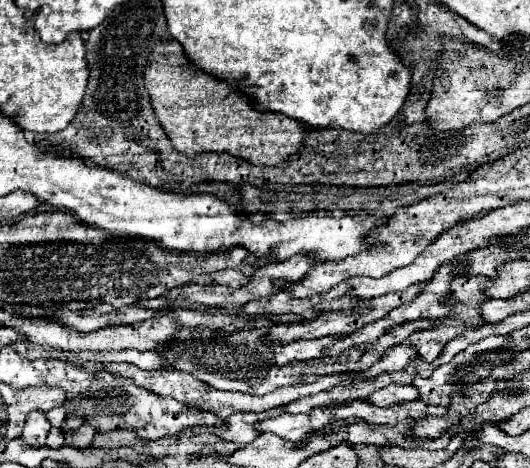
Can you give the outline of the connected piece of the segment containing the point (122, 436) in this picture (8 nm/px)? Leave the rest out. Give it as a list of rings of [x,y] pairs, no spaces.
[[[111,430],[107,434],[95,434],[91,446],[93,448],[119,448],[119,446],[131,446],[135,448],[137,442],[143,442],[137,438],[137,434],[133,430]]]

